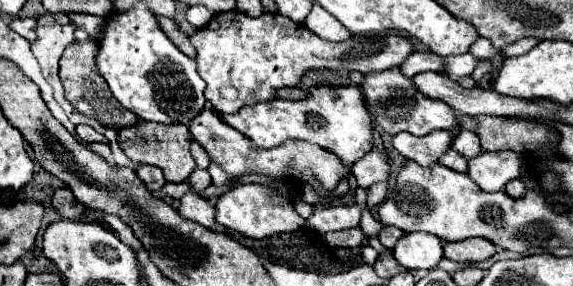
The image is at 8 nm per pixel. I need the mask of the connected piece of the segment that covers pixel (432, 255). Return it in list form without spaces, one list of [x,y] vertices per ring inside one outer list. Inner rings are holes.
[[[406,233],[396,241],[392,255],[406,269],[434,269],[442,259],[442,241],[428,233]]]

